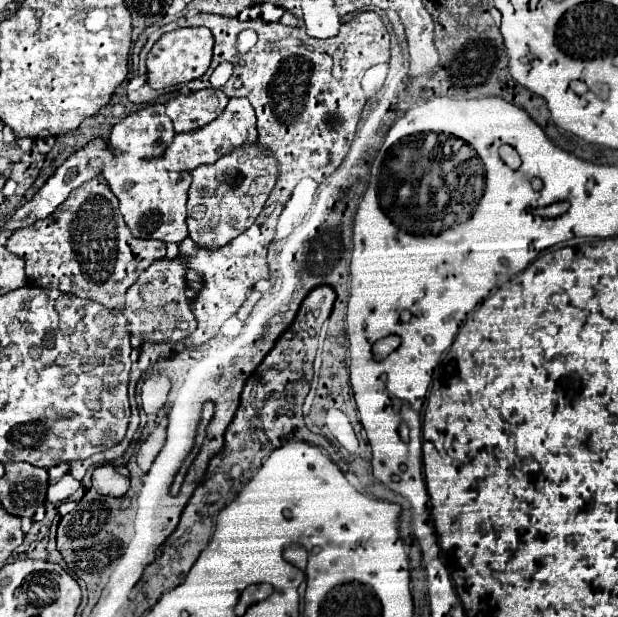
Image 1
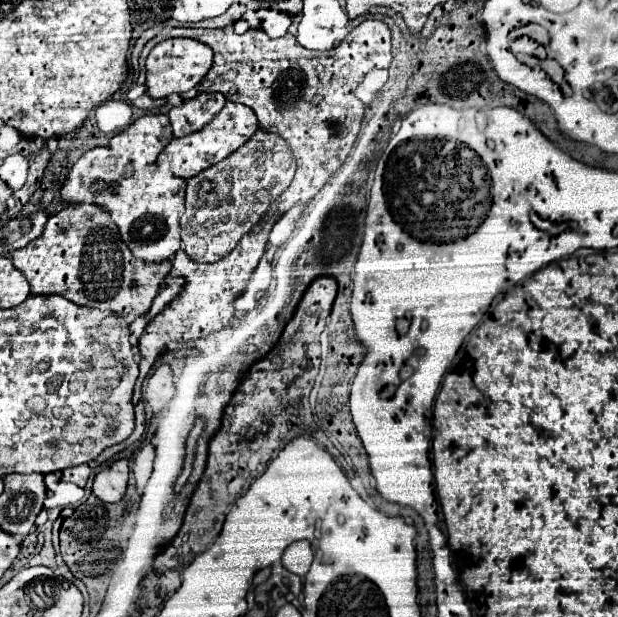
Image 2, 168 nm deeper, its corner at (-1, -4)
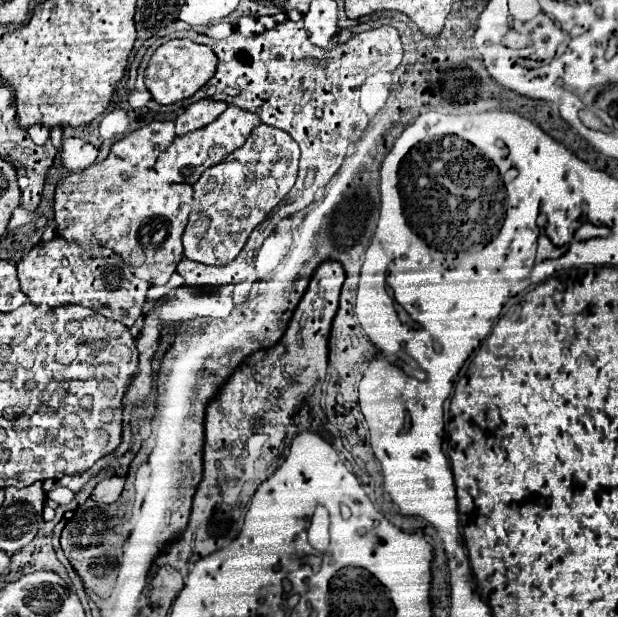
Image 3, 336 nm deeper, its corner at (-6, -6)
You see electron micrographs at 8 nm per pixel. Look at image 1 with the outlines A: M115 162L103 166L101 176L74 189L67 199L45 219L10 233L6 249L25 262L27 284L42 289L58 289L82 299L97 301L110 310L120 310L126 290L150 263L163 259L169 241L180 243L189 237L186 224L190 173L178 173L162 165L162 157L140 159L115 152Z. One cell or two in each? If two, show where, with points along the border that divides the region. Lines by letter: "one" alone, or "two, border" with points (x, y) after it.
A: two, border (101, 176), (117, 199), (119, 211), (129, 230), (137, 237), (156, 238), (164, 244)

